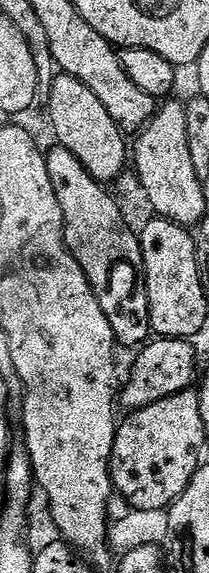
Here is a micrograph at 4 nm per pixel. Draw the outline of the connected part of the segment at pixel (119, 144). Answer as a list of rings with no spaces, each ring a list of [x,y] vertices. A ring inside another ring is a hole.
[[[60,73],[51,80],[50,86],[46,112],[58,133],[59,146],[70,149],[70,153],[74,153],[74,157],[86,165],[86,173],[90,173],[98,182],[112,185],[123,173],[124,166],[130,163],[130,147],[124,144],[124,132],[114,125],[102,101],[98,101],[98,97],[94,97],[94,93],[90,93],[82,81]]]

